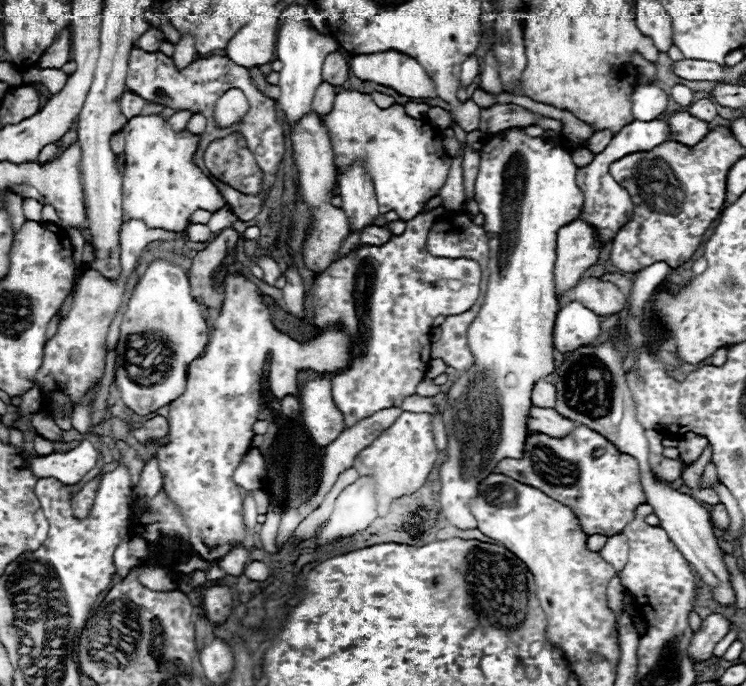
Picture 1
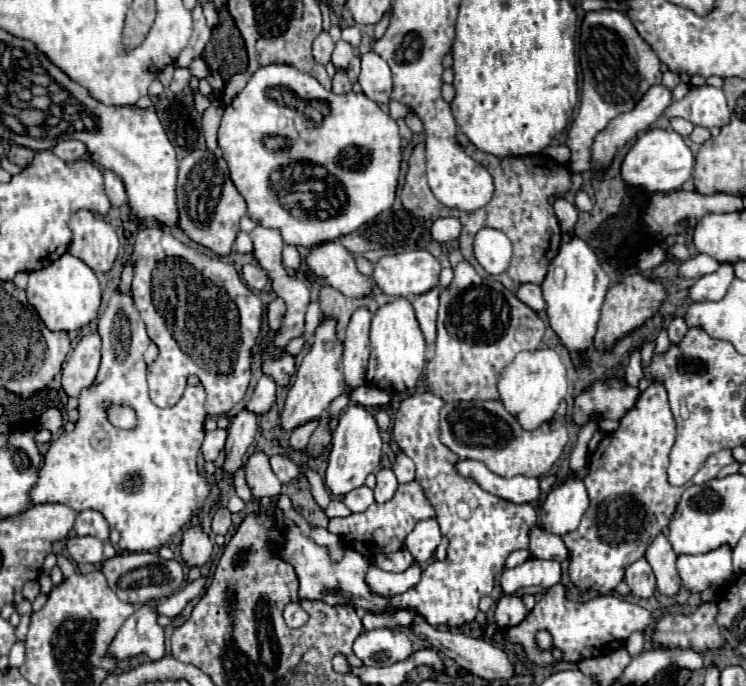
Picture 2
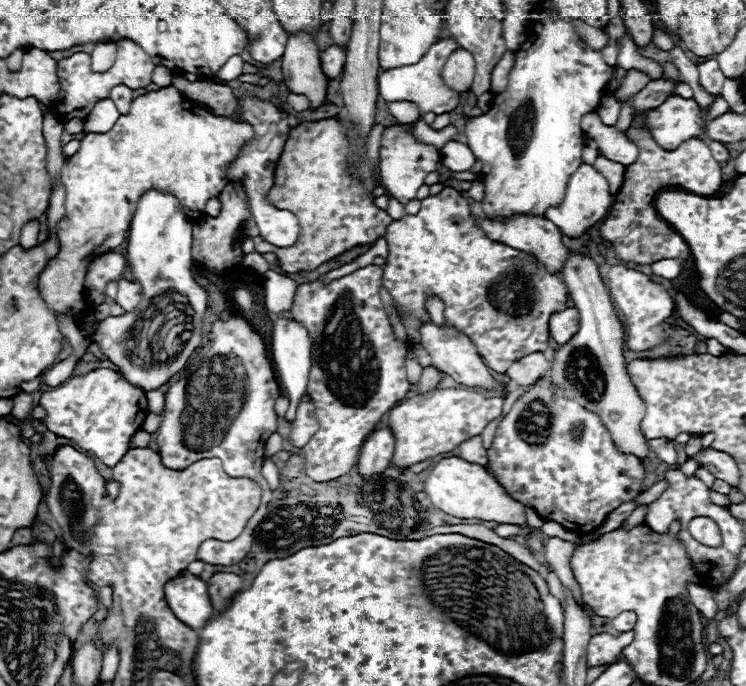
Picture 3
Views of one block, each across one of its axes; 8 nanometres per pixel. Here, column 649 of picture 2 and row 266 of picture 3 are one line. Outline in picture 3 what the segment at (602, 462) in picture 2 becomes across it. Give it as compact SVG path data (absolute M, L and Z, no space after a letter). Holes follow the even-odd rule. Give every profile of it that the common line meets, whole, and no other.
M444 188L440 194L424 198L418 214L406 214L386 228L386 242L390 254L382 274L382 284L392 294L394 302L404 306L408 312L408 318L402 322L410 342L418 342L420 322L430 320L428 312L424 310L424 300L432 294L438 294L446 306L446 322L462 330L476 344L484 364L496 372L506 372L518 358L532 352L544 352L548 348L548 320L554 312L566 308L568 288L564 280L540 266L536 256L486 238L484 232L476 226L468 200L462 196L462 192Z

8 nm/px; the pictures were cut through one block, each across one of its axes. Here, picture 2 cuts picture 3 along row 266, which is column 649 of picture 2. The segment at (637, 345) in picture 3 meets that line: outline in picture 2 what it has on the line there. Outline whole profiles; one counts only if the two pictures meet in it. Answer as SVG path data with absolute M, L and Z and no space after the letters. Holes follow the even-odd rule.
M556 584L556 586L548 588L548 592L536 602L534 610L516 628L508 628L502 632L506 642L522 644L526 658L542 668L558 662L550 652L536 650L534 636L546 624L552 624L552 636L554 636L556 644L558 642L562 644L562 654L564 654L562 660L572 662L572 664L578 664L584 658L594 658L600 652L602 652L602 656L610 654L612 650L618 650L620 646L624 646L624 642L628 640L628 636L632 632L646 632L646 628L654 624L654 616L650 610L646 610L638 604L620 600L618 596L596 596L588 602L572 602L566 598L566 594L568 594L568 590L564 584Z

